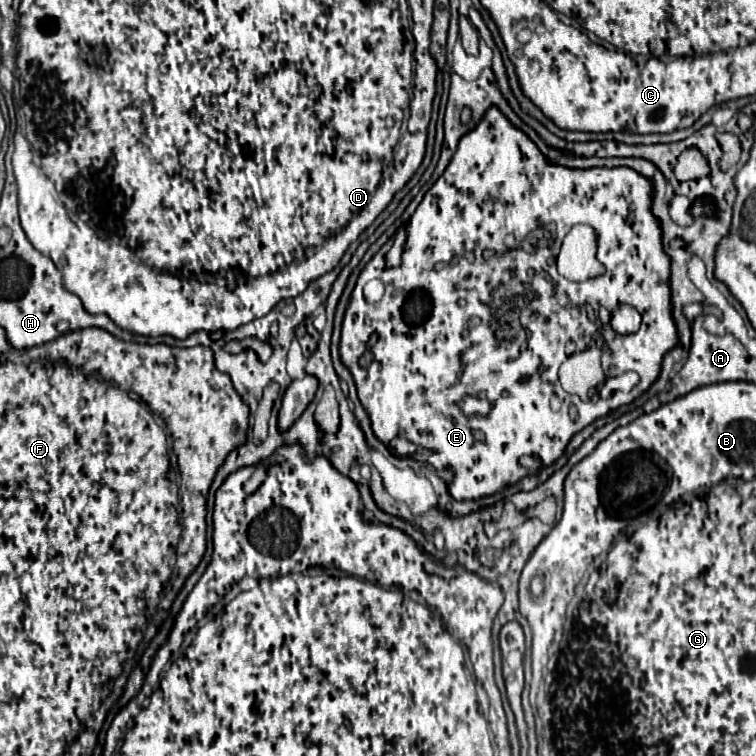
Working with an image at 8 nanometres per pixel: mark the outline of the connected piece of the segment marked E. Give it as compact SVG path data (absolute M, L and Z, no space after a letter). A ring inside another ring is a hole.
M490 108L482 122L460 140L448 168L426 192L420 206L408 220L406 228L410 228L410 248L404 244L402 264L396 268L386 268L386 254L393 244L393 240L389 240L360 272L348 310L344 314L340 356L354 376L358 398L362 400L362 406L372 420L374 434L384 444L404 436L408 442L418 446L418 452L412 458L424 460L434 468L454 466L456 476L448 484L448 492L456 500L476 500L496 494L504 486L518 482L528 474L528 470L533 473L541 469L542 464L550 466L562 456L566 444L576 432L592 424L596 418L608 414L610 410L631 403L638 394L648 390L648 386L658 378L664 354L678 344L678 332L670 316L670 258L662 248L662 232L658 220L650 212L650 200L652 182L632 168L570 170L564 166L548 164L536 144L522 130L514 128L506 116L498 112L498 108ZM500 208L506 208L506 212L510 212L510 220L522 228L522 240L528 238L538 226L552 224L554 236L550 244L538 246L533 242L536 252L532 254L520 246L502 248L504 244L494 244L494 254L488 260L478 256L490 250L490 236L494 236L494 232L486 232L486 212L500 212ZM576 224L588 224L598 230L598 258L602 262L606 258L606 274L580 284L567 280L556 270L556 256L564 232ZM426 248L430 248L430 256L446 256L446 252L450 252L452 258L426 260ZM458 252L462 252L462 256L474 256L474 260L454 258ZM372 278L380 278L386 286L386 292L380 302L372 304L370 320L370 304L364 300L362 290ZM506 291L508 296L512 292L510 302L504 300ZM560 294L568 296L566 306L560 306ZM430 300L438 304L438 316L434 316ZM588 304L594 310L600 306L614 310L618 304L632 304L640 314L648 314L646 328L640 326L638 334L622 338L612 332L604 332L608 350L608 354L604 354L604 368L612 370L612 374L620 374L620 370L626 368L640 376L640 382L630 392L616 390L608 398L602 398L599 389L600 398L580 400L578 396L566 394L558 382L558 368L566 356L564 344L574 340L578 348L590 348L594 342L594 332L586 332L590 326L586 312ZM472 316L481 318L481 323L470 327L468 322ZM372 338L374 344L368 346ZM458 340L470 340L470 344L466 344L466 348L458 348ZM368 352L372 352L372 360L366 366L366 362L360 362L360 358L364 358Z

